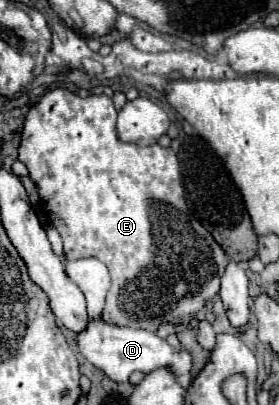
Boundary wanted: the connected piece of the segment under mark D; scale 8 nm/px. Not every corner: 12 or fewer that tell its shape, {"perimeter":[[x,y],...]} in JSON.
{"perimeter":[[89,319],[79,353],[109,379],[171,367],[191,385],[191,355],[151,331]]}

